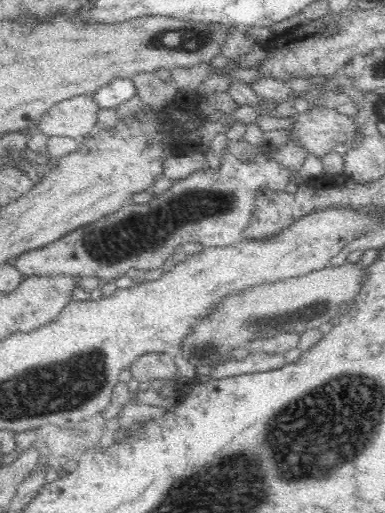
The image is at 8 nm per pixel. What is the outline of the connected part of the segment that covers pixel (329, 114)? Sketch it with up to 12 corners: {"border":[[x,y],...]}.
{"border":[[332,108],[295,112],[287,128],[319,158],[360,131]]}

